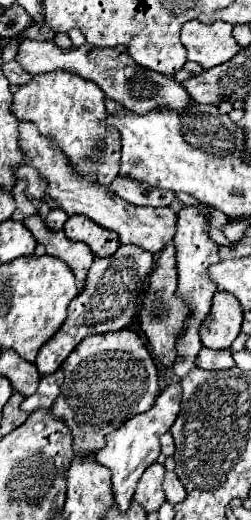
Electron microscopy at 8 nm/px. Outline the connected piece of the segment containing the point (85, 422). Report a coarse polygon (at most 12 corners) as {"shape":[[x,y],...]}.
{"shape":[[131,329],[85,337],[51,413],[75,457],[149,411],[161,391]]}

